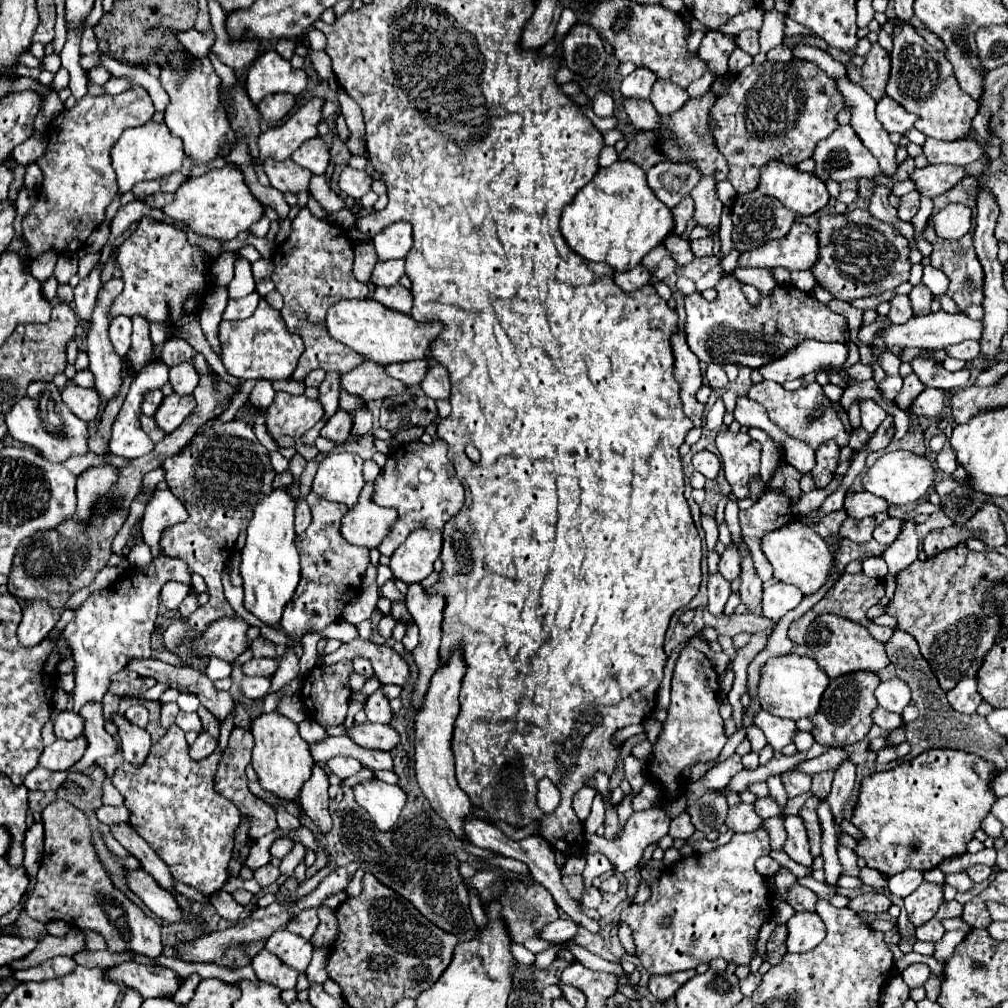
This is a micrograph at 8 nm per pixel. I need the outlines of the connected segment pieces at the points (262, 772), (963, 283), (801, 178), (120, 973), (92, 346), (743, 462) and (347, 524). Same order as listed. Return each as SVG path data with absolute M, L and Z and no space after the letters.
M277 711L261 713L251 721L251 733L255 739L251 765L259 775L261 787L283 799L299 799L299 789L311 775L313 757L309 755L309 743L299 735L297 723Z
M933 217L927 221L927 231L925 231L925 237L933 243L933 253L931 253L931 265L941 269L949 279L949 289L947 289L947 295L959 305L961 311L965 311L969 305L981 305L983 303L983 267L977 259L977 253L973 251L973 231L969 231L967 235L963 235L961 239L941 239L937 233L935 233L935 227L933 227Z
M769 161L761 167L759 185L749 195L771 195L797 215L811 215L829 201L829 191L817 175L781 161Z
M121 963L109 969L109 979L125 983L127 987L139 991L145 999L149 997L173 997L181 987L177 971L163 965L141 965L141 963Z
M109 279L107 283L101 285L99 295L97 295L97 305L93 309L93 315L89 319L89 333L87 333L87 353L89 353L89 369L95 375L95 391L103 399L103 403L113 401L121 387L123 387L123 357L119 357L113 351L113 345L109 343L109 305L113 305L113 299L123 291L124 283L122 279Z
M727 429L717 435L717 449L723 457L725 477L731 483L733 495L737 499L745 499L749 495L749 479L759 475L761 445L747 433L733 433Z
M373 481L365 483L357 505L349 509L341 525L341 533L349 543L367 549L379 547L397 519L397 513L391 507L373 503L373 487Z

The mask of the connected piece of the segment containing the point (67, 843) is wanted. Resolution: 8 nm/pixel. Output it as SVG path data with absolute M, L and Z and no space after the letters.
M57 799L45 807L43 827L45 853L37 875L37 885L25 905L25 913L41 923L61 919L77 929L93 929L105 937L111 951L129 949L147 957L161 955L161 927L113 885L93 847L89 817L85 811L77 809L65 799Z

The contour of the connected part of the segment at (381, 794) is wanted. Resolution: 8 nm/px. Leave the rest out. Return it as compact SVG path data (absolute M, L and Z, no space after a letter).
M379 779L365 781L353 789L357 803L367 809L367 813L381 831L389 831L397 823L407 803L407 793L401 787L389 785Z

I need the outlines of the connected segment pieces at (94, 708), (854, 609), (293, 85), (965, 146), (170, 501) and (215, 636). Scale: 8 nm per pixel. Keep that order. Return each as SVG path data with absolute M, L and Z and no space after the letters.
M87 703L79 713L85 717L85 733L83 735L87 739L87 751L81 757L81 761L75 767L71 767L73 771L85 771L97 759L115 755L119 749L115 739L105 731L101 703Z
M845 573L845 575L839 577L839 581L827 591L827 595L825 595L813 609L809 609L801 619L797 619L797 621L791 623L791 627L789 627L789 639L795 641L795 643L805 643L805 631L807 631L809 623L811 623L817 615L833 613L833 615L839 615L839 617L845 617L845 619L851 619L851 621L863 625L875 639L885 643L891 638L893 630L886 626L871 624L871 621L867 619L867 609L873 607L875 603L879 603L879 599L881 599L883 595L885 595L885 585L883 585L881 579L871 579L871 577L867 577L867 575L847 575L847 573Z
M265 51L249 69L245 89L249 99L257 105L263 97L271 93L291 93L299 95L309 83L303 69L295 69L289 61L281 59L277 51Z
M927 139L923 145L923 153L929 163L949 163L949 165L969 165L981 155L987 155L990 160L1001 156L999 147L981 149L975 141L969 141L969 139L957 139L953 143Z
M169 489L167 491L155 491L153 499L147 503L145 515L143 515L143 541L149 545L153 557L161 557L161 531L167 529L169 525L181 523L189 517L185 511L185 505L181 499L177 499Z
M221 617L215 621L203 637L191 641L191 647L197 655L203 657L221 657L225 661L235 661L239 655L247 651L247 629L249 623L235 617Z

